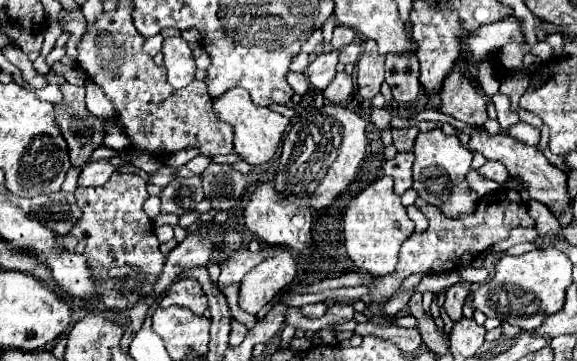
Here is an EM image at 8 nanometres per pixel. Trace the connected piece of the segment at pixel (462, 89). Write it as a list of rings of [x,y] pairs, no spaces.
[[[451,72],[439,92],[439,112],[453,116],[471,126],[483,126],[487,122],[485,98],[479,88],[461,72]]]

